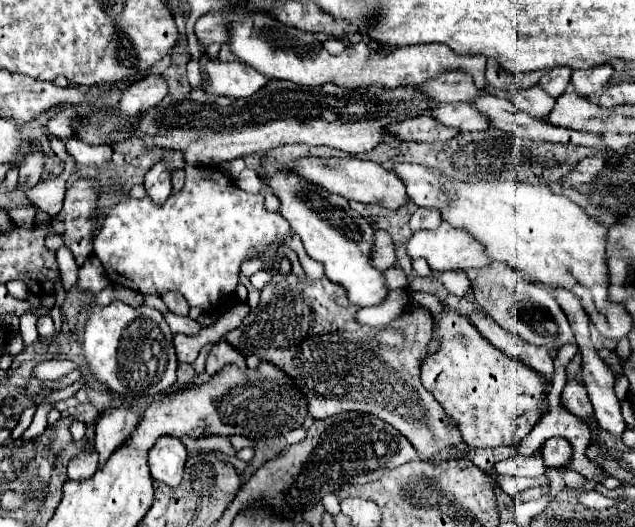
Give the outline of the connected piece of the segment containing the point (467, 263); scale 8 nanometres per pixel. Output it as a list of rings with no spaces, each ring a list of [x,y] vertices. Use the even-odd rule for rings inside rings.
[[[447,221],[439,225],[435,231],[417,231],[411,235],[411,239],[405,243],[407,255],[411,259],[425,259],[431,267],[431,271],[457,271],[457,269],[471,269],[471,267],[485,267],[489,263],[485,249],[481,247],[479,241],[475,241],[471,235],[465,231],[453,229]]]

